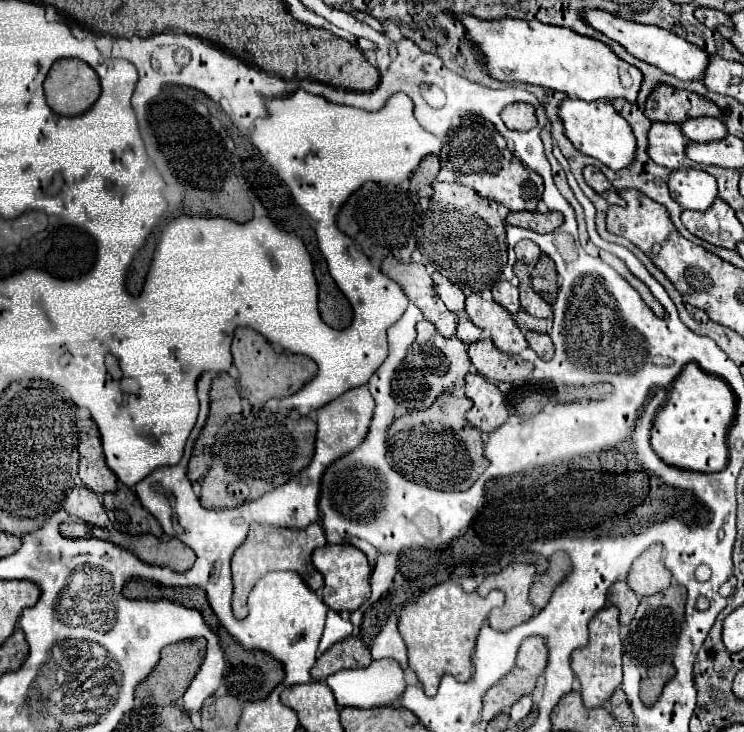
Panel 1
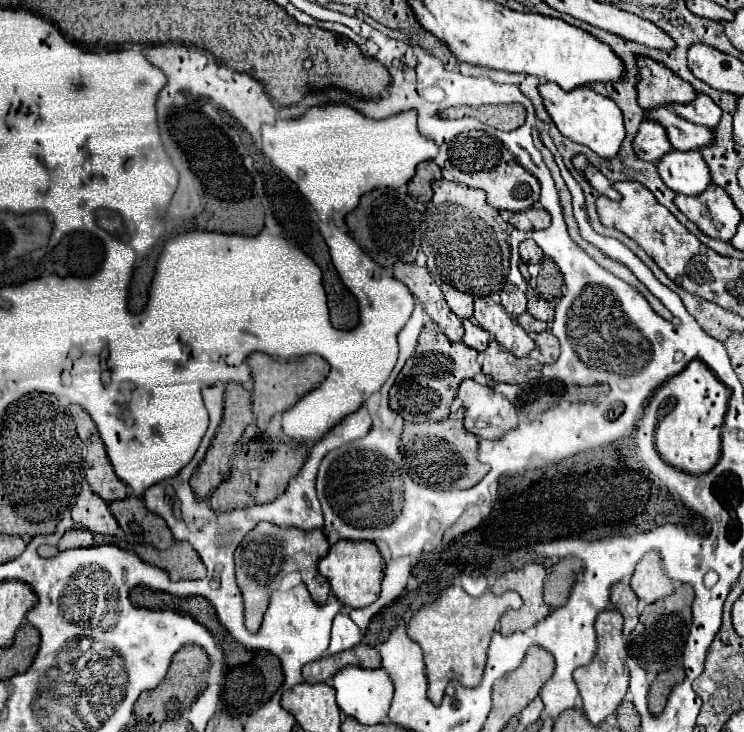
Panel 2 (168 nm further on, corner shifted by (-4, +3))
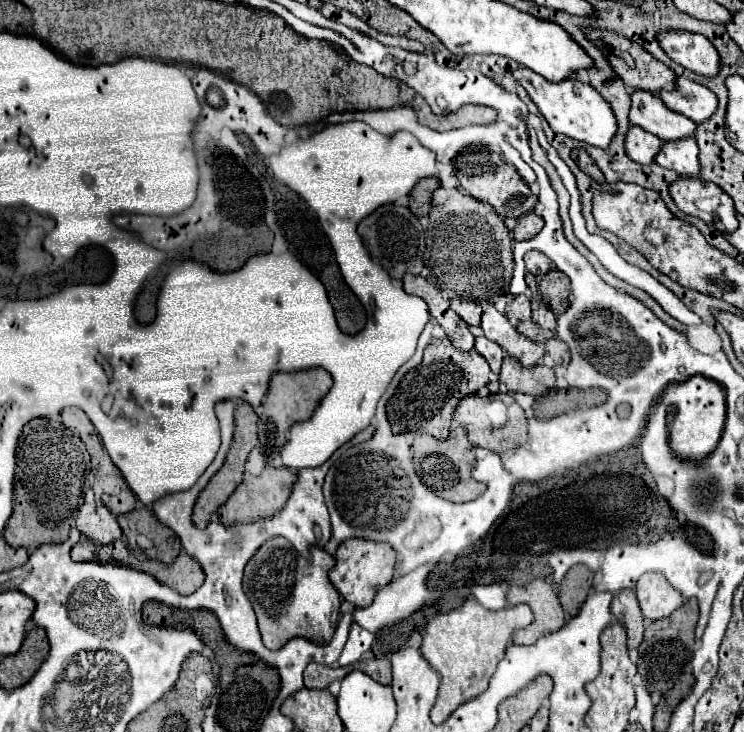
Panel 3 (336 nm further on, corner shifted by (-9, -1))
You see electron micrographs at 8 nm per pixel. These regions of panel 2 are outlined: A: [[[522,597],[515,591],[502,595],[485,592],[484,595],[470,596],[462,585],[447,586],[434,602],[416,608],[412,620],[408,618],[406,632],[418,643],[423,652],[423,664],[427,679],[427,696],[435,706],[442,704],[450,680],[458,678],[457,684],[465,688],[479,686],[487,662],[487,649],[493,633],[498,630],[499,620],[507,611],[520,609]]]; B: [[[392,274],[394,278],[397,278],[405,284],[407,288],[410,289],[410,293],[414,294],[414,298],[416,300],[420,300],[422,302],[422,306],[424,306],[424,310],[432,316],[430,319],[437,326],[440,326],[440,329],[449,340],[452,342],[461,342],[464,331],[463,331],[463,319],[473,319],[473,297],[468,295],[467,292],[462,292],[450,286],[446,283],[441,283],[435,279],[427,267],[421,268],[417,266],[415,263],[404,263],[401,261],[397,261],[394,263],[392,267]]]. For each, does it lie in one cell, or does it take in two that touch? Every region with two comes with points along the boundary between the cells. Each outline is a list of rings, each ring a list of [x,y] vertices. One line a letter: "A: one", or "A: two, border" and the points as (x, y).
A: one
B: two, border (440, 284), (445, 302), (462, 319)

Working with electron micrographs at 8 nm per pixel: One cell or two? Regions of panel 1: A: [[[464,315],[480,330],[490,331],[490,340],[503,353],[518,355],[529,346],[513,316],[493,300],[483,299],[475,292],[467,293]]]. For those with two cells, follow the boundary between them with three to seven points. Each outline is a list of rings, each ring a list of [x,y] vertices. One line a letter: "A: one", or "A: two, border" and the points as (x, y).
A: one

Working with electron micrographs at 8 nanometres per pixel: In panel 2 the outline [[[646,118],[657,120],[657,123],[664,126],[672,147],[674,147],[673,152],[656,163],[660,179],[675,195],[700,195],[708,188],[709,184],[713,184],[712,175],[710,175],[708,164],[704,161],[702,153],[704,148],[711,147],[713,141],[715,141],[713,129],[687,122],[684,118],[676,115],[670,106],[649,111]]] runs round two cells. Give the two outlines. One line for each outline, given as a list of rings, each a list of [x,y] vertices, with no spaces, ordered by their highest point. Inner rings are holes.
[[[670,106],[649,111],[646,118],[657,120],[657,123],[664,126],[674,151],[702,152],[715,141],[713,129],[687,122],[676,115]]]
[[[673,151],[656,163],[660,179],[675,195],[698,196],[712,183],[708,164],[699,151]]]

